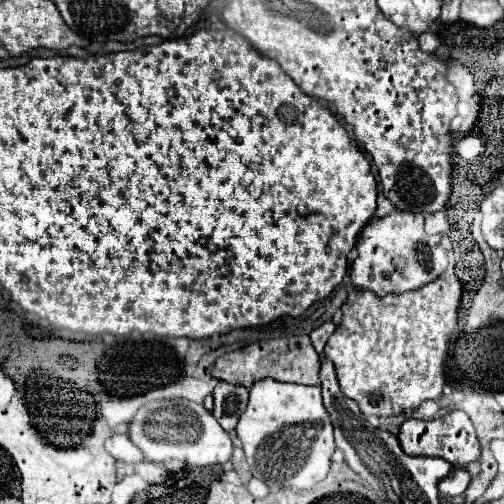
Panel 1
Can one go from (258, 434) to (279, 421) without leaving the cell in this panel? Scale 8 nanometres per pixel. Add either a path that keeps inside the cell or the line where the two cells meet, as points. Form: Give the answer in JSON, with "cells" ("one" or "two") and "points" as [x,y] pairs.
{"cells":"one","points":[[268,428]]}

